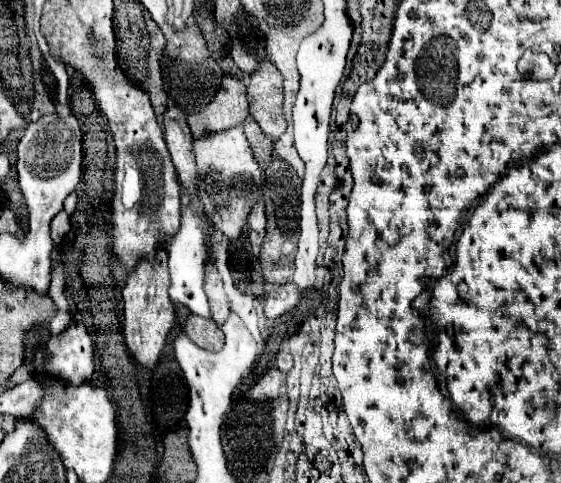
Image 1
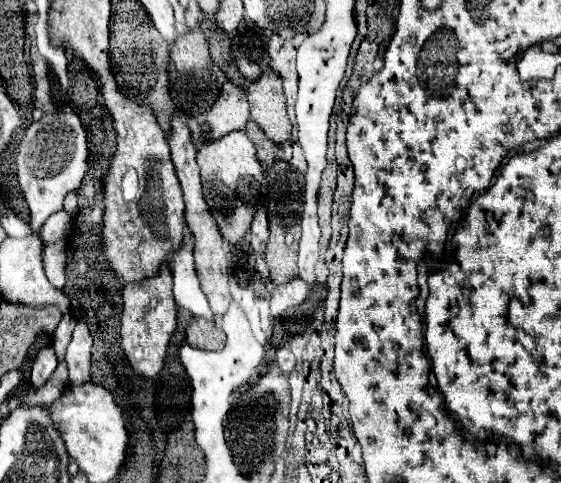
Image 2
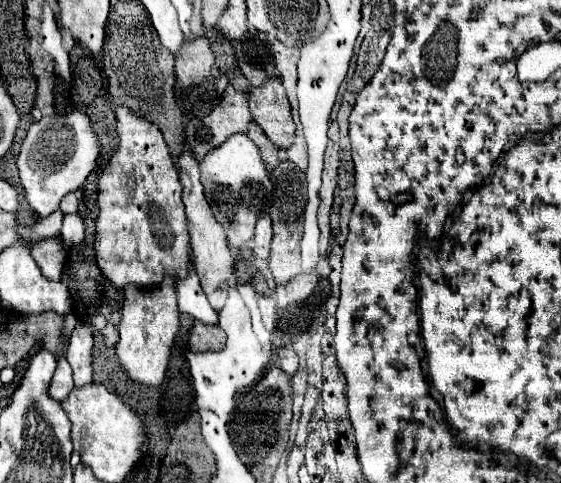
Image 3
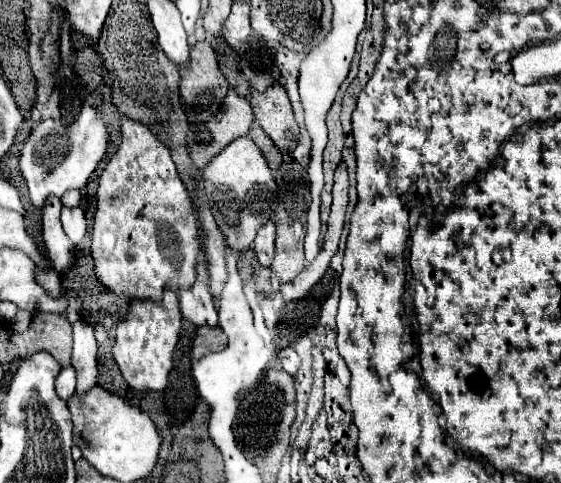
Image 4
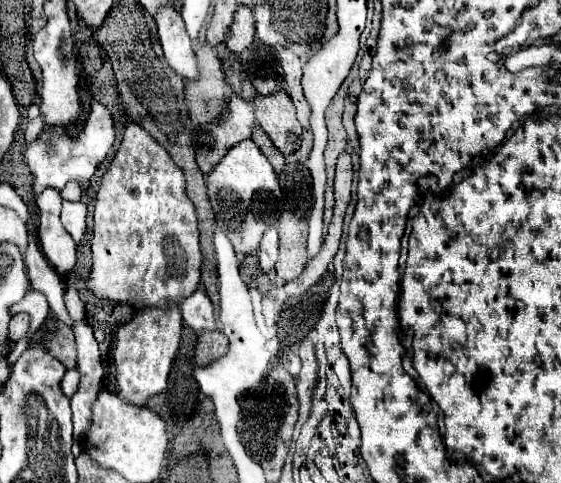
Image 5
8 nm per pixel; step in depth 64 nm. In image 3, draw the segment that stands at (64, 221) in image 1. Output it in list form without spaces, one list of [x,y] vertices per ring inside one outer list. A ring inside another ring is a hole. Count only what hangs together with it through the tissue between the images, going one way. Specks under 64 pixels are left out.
[[[56,210],[54,214],[50,214],[48,218],[40,220],[38,224],[34,224],[32,228],[24,228],[24,226],[18,226],[20,234],[24,238],[30,238],[30,240],[44,240],[44,238],[54,238],[58,232],[60,232],[60,226],[62,226],[62,212]]]

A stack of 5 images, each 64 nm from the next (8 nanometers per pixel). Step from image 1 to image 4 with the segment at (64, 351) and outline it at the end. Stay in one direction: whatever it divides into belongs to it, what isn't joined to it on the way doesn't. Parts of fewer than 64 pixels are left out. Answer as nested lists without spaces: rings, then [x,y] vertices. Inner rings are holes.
[[[76,322],[74,326],[74,352],[72,352],[72,366],[78,376],[76,394],[84,396],[88,388],[98,384],[98,362],[96,362],[96,338],[92,326],[86,322]]]

